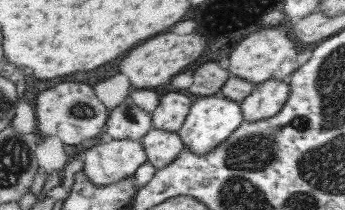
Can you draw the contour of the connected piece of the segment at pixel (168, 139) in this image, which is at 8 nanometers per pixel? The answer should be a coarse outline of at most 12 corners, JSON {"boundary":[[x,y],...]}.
{"boundary":[[153,128],[140,138],[146,161],[165,168],[183,148],[176,133]]}

